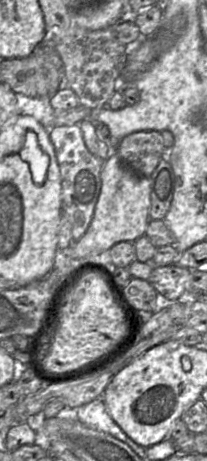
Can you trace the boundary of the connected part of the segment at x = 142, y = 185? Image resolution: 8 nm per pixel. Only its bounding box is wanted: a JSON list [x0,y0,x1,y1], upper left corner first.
[71,153,150,259]

